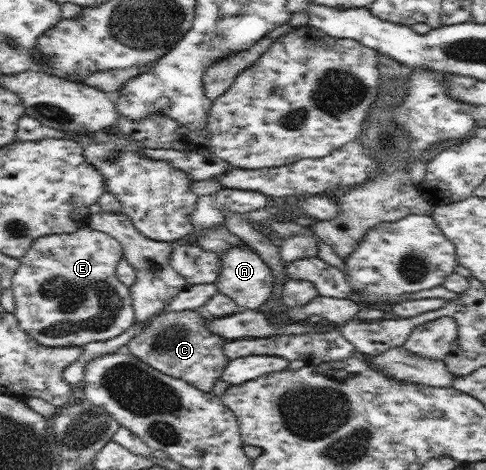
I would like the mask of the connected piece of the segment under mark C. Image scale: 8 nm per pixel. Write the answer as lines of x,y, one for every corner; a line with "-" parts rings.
201,309
160,313
152,317
150,325
144,327
127,345
132,354
150,367
166,375
182,378
190,385
210,393
214,383
221,379
230,359
223,350
226,339
207,328
206,317

